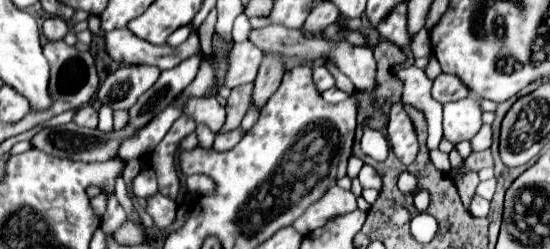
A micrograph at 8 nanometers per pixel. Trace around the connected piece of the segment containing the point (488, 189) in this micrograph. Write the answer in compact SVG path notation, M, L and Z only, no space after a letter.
M495 178L481 182L481 184L477 186L475 194L477 194L477 196L483 196L483 198L487 198L487 200L491 200L493 194L495 194Z

